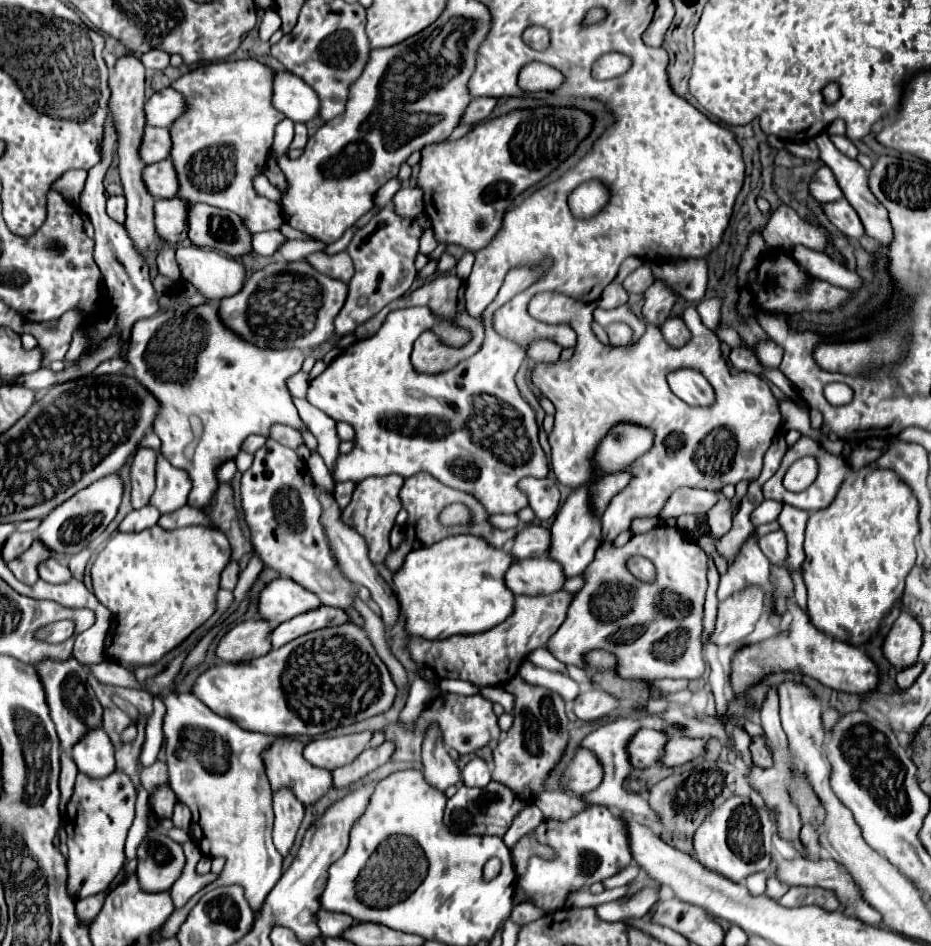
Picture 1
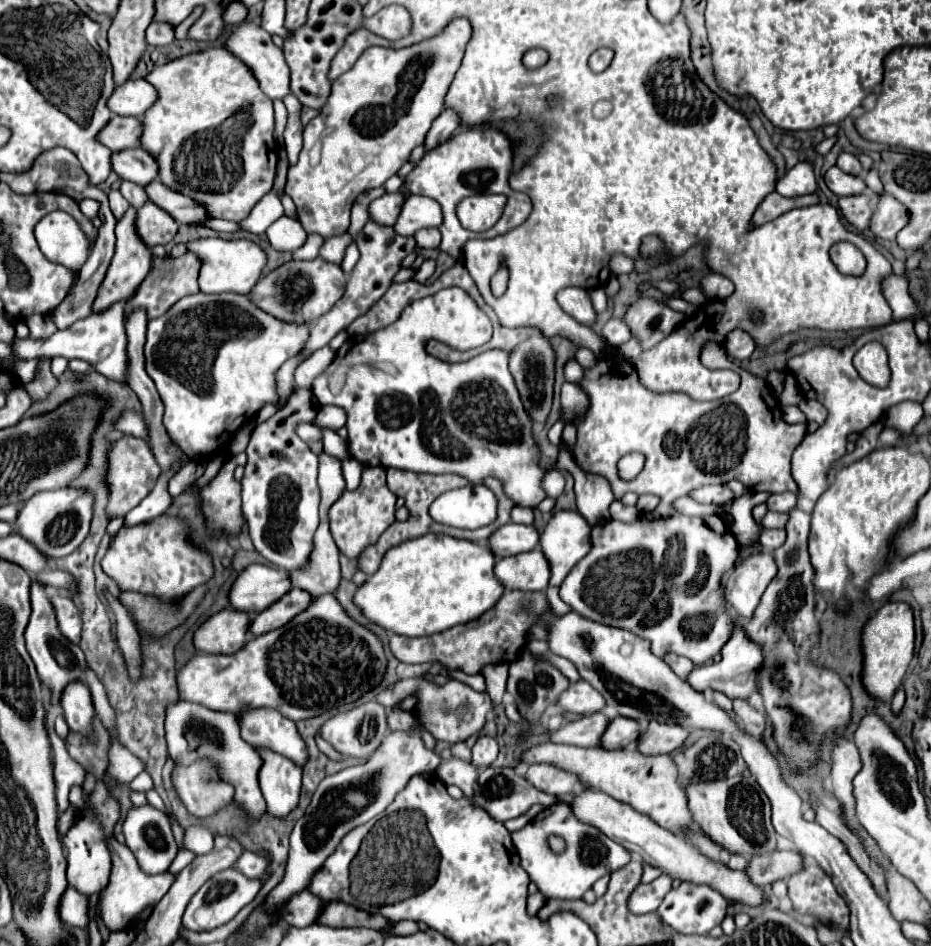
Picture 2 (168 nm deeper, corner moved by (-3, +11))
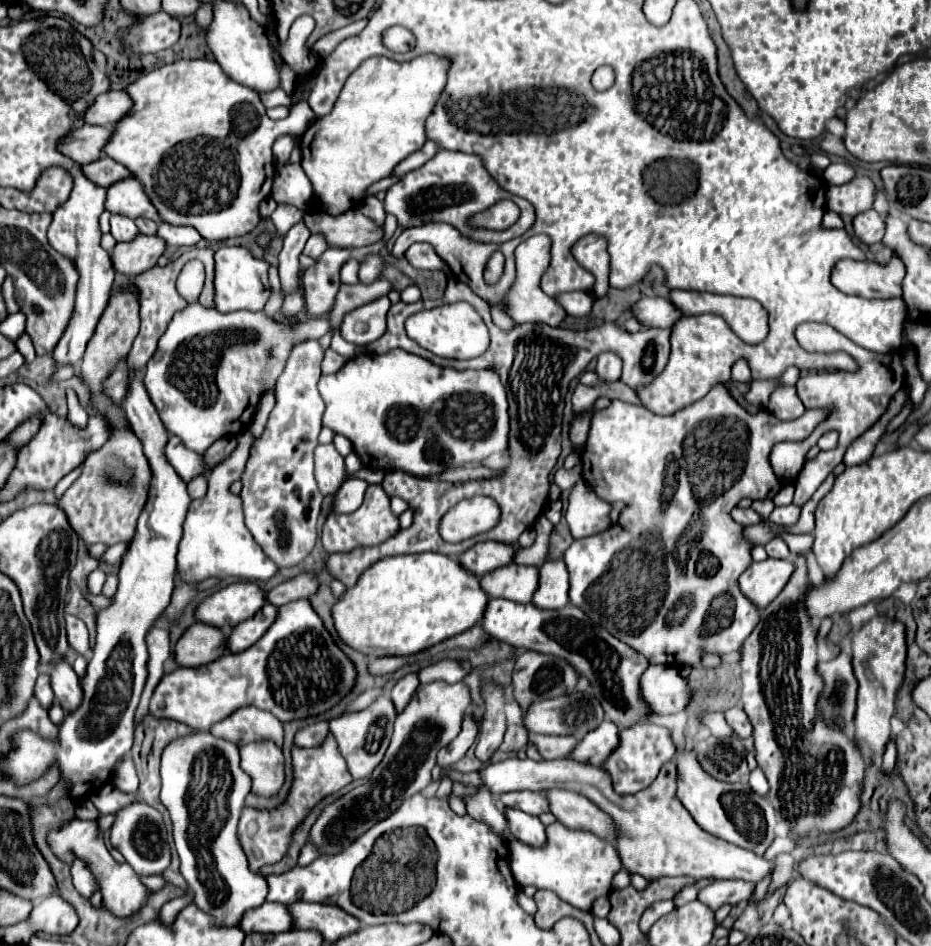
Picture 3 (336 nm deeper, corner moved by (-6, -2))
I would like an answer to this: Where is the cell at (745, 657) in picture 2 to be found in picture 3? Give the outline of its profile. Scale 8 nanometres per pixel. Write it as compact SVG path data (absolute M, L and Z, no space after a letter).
M649 666L641 676L641 694L653 714L675 714L693 700L693 690L673 666Z

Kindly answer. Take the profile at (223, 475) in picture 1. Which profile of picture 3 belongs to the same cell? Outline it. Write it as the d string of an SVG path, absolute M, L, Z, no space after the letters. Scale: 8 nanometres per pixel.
M125 362L119 366L125 366L131 376L129 394L125 396L125 402L121 402L121 408L133 432L141 440L153 472L149 498L137 522L135 536L121 560L119 588L113 596L113 604L97 614L97 642L93 648L93 658L87 666L87 676L81 680L85 692L81 708L63 720L57 742L43 740L31 730L17 732L13 736L13 750L3 762L5 774L9 774L17 784L27 784L39 778L49 768L49 764L57 760L61 774L69 780L71 798L77 800L89 796L95 788L111 780L117 762L131 750L135 710L147 680L149 654L145 646L145 632L169 604L177 564L177 544L181 538L185 514L191 504L185 482L163 456L167 430L149 398L149 392L145 390L141 376Z

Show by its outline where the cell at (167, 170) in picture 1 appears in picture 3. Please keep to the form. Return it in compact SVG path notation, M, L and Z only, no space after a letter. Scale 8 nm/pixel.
M105 156L91 164L85 164L83 172L89 180L105 188L113 186L113 182L121 182L121 178L133 178L133 174L125 170L125 166L119 166L119 162L113 162L111 158L105 158Z

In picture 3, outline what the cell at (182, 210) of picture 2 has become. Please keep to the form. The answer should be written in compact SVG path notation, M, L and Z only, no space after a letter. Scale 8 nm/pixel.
M133 178L121 180L107 188L105 208L113 214L125 214L129 218L145 216L161 224L161 216L157 214L155 206L149 202L149 196L145 194L145 190L141 190L141 184Z

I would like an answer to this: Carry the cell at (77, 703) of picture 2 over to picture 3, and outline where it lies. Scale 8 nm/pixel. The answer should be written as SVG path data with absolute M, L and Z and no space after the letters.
M69 660L53 662L49 672L51 672L51 686L55 692L55 702L67 714L73 714L73 710L81 706L81 680L73 672Z

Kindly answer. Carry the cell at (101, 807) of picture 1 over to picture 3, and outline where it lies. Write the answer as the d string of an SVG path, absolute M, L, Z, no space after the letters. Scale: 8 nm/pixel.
M73 860L73 864L71 864L71 876L73 876L73 886L75 886L77 892L79 892L81 896L85 896L87 900L99 890L97 876L91 872L91 868L87 866L87 862L83 862L83 860Z

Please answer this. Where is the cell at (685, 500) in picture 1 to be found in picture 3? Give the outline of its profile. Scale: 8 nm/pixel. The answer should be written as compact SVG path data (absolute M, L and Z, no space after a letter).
M735 506L731 510L731 518L735 518L735 522L741 524L741 526L749 526L749 524L759 524L761 522L757 512L753 512L751 508L745 510L745 508L739 508L739 506Z

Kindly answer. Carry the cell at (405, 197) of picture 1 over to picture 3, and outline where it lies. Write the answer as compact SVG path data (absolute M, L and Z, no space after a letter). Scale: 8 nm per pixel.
M349 210L337 218L323 212L305 214L305 224L311 232L323 232L327 242L337 248L361 248L383 242L385 230L359 210Z

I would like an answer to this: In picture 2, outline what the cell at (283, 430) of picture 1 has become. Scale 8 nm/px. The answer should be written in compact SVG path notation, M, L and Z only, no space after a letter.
M312 423L298 425L298 435L308 443L312 453L320 455L324 451L324 447L322 447L322 431L316 425L312 425Z

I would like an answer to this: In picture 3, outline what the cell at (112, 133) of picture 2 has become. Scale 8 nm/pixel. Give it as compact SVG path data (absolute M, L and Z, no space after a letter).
M85 124L83 128L73 130L67 138L63 138L59 150L79 164L95 162L99 156L103 156L101 150L105 148L109 136L113 136L113 128Z

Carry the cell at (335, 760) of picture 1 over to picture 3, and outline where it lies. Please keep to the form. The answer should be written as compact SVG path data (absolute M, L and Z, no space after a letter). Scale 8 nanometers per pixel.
M381 696L377 702L373 702L367 710L361 710L361 712L351 712L351 714L343 714L341 718L335 718L329 722L329 728L331 728L331 734L335 736L337 740L337 746L347 762L347 768L351 772L353 778L367 778L373 768L381 762L387 746L389 746L389 740L391 740L391 734L393 734L393 722L395 722L395 708L393 708L393 702L387 698L387 696Z

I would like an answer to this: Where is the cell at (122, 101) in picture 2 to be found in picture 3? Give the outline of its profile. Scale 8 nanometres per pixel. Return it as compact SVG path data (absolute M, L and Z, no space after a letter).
M125 90L121 92L105 92L97 96L95 104L85 112L85 122L87 124L97 124L97 126L115 126L129 110L133 108L133 100L129 100L129 94Z

